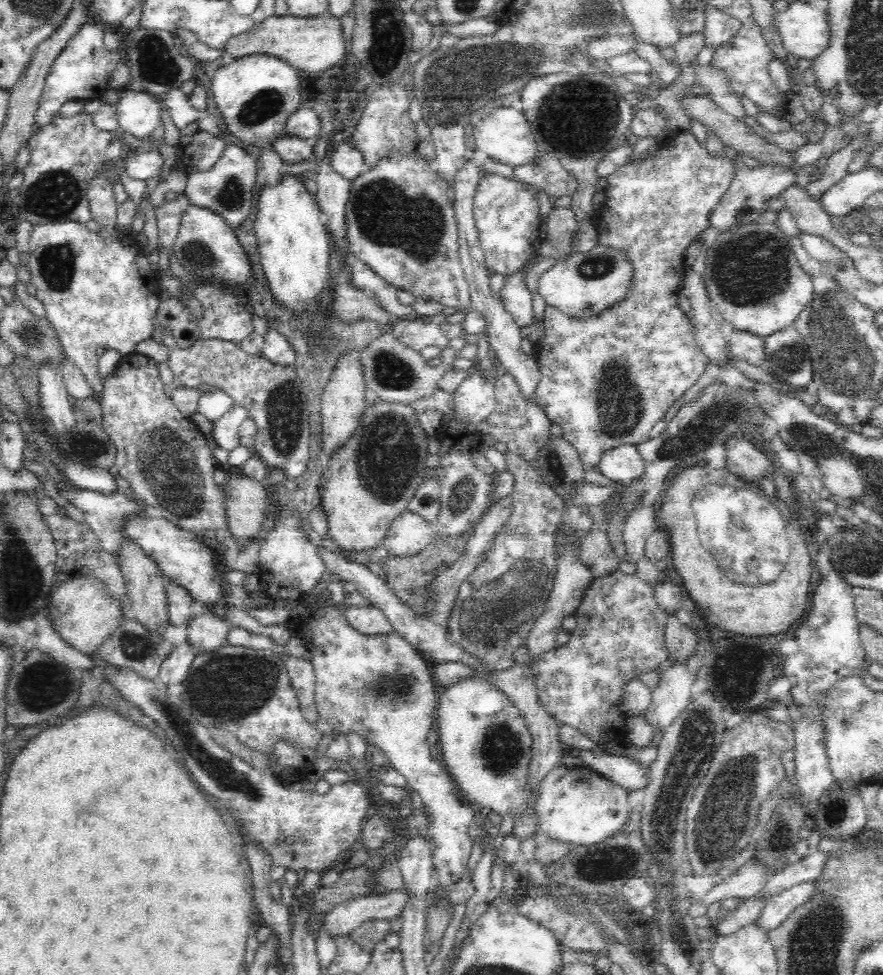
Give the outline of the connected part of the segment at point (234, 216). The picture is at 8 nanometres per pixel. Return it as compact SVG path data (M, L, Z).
M225 143L218 162L212 169L190 173L183 192L191 205L202 207L224 218L231 230L238 229L250 216L252 208L252 190L257 177L257 162L238 144Z

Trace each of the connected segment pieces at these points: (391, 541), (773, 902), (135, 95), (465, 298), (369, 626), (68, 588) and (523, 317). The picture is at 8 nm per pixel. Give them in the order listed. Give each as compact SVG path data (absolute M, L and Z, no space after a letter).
M406 510L392 521L383 546L388 554L403 557L418 554L432 538L435 538L434 525Z
M816 880L801 882L786 888L769 898L754 924L768 932L784 922L795 908L806 904L814 894L816 894Z
M127 90L120 95L115 104L119 128L136 138L150 136L161 122L161 101L144 90Z
M414 150L412 154L396 154L392 152L390 156L378 160L378 164L374 168L367 169L362 174L356 176L350 184L350 196L348 196L346 206L347 234L349 235L349 242L351 242L349 249L352 255L366 263L374 273L378 274L387 283L394 285L397 290L413 293L416 297L415 300L438 302L446 312L470 312L471 297L469 294L469 285L459 260L457 223L455 222L453 206L449 202L448 197L445 196L446 188L444 178L441 179L438 177L435 165L429 163L417 150Z
M356 605L345 608L346 620L354 630L362 634L384 634L392 631L384 611L372 605Z
M78 576L53 587L45 613L51 627L68 646L95 656L105 638L117 629L122 618L121 606L103 582L92 576Z
M518 270L514 274L506 275L504 288L499 293L506 312L511 314L514 322L520 327L534 322L532 310L532 294L526 286L526 270Z

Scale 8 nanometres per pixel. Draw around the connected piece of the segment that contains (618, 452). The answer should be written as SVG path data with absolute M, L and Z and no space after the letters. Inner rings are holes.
M622 444L602 454L597 468L608 480L622 485L643 473L643 460L636 445Z

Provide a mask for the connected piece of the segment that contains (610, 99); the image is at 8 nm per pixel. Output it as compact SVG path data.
M576 69L531 78L518 94L525 116L510 106L484 115L473 126L475 148L486 152L494 162L512 167L532 162L538 150L553 154L578 180L571 205L576 221L591 220L596 210L592 196L597 190L598 163L620 144L624 134L630 133L633 117L633 109L624 96L616 96L616 92L608 96L608 81L603 73L583 74Z

